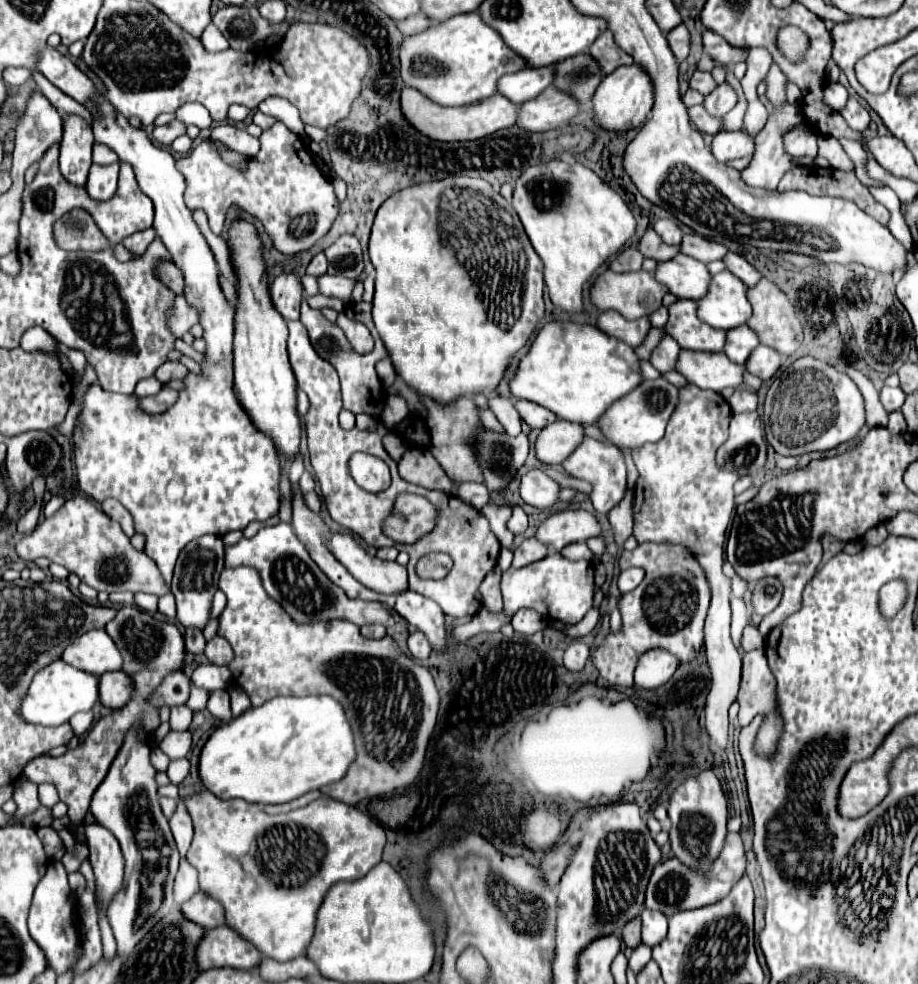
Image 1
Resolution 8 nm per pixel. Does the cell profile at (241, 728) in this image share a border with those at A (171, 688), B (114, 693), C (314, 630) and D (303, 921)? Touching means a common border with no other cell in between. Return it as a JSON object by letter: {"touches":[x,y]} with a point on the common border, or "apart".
{"A":"apart","B":"apart","C":{"touches":[342,712]},"D":{"touches":[233,798]}}

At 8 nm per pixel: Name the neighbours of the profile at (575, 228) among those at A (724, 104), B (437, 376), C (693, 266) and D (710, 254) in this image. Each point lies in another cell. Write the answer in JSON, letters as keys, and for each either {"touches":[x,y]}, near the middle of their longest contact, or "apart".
{"A":"apart","B":{"touches":[530,242]},"C":"apart","D":"apart"}

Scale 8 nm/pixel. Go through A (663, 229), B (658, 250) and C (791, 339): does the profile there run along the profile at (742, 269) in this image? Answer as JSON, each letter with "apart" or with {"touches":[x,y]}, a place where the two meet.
{"A":"apart","B":"apart","C":{"touches":[755,284]}}

